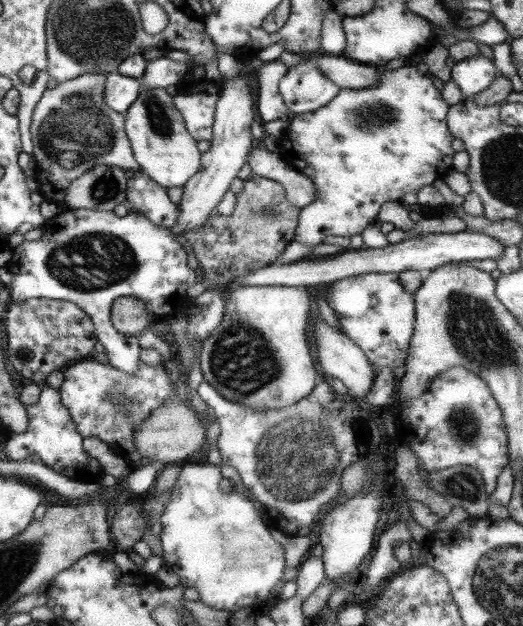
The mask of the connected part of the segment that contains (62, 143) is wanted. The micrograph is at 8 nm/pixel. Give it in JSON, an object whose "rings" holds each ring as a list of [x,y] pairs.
{"rings":[[[87,72],[46,89],[38,99],[29,127],[35,162],[35,182],[43,200],[61,207],[66,189],[76,177],[97,165],[111,165],[123,171],[139,170],[124,131],[124,116],[111,110],[103,102],[106,75]]]}

